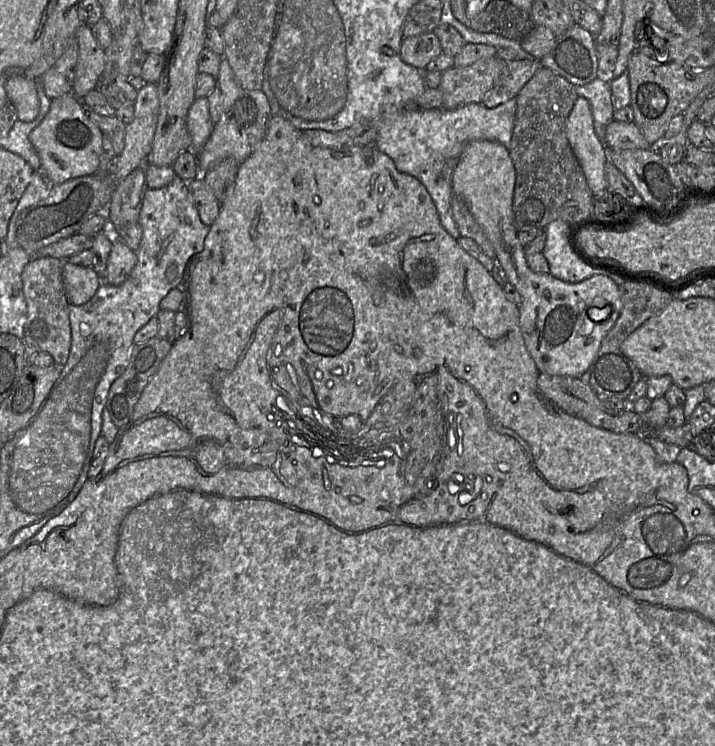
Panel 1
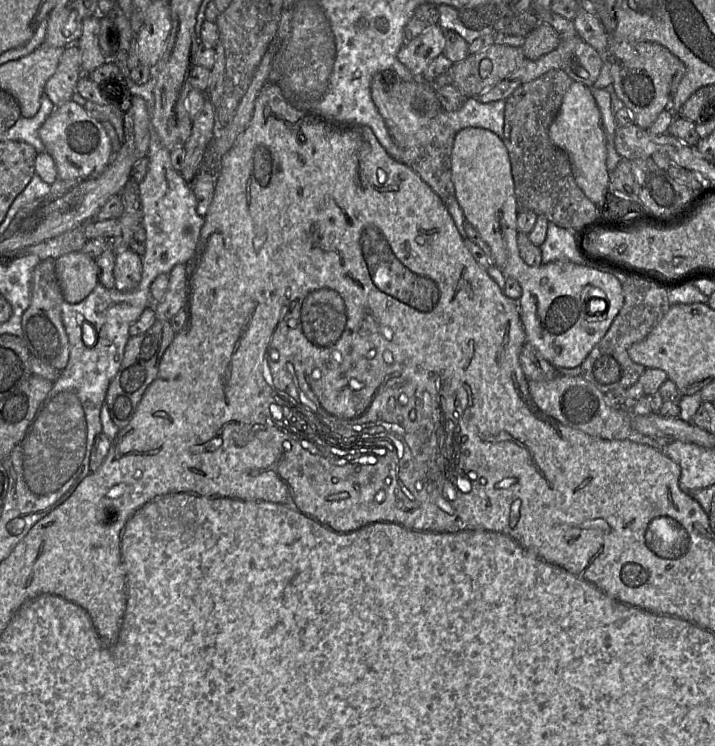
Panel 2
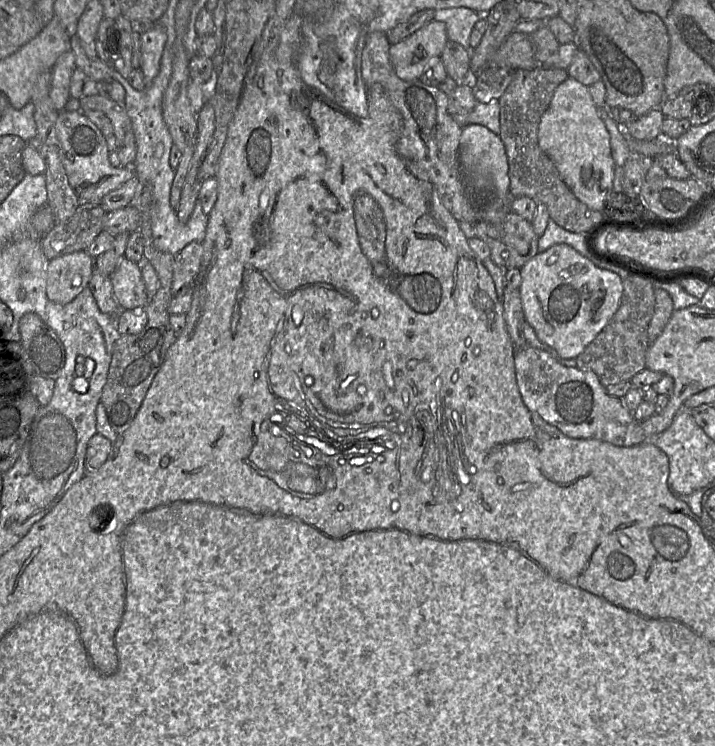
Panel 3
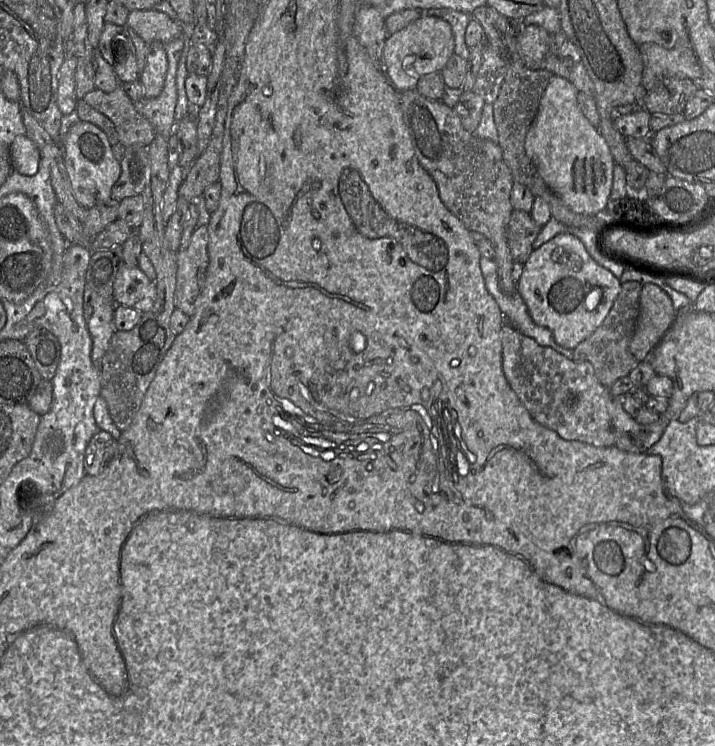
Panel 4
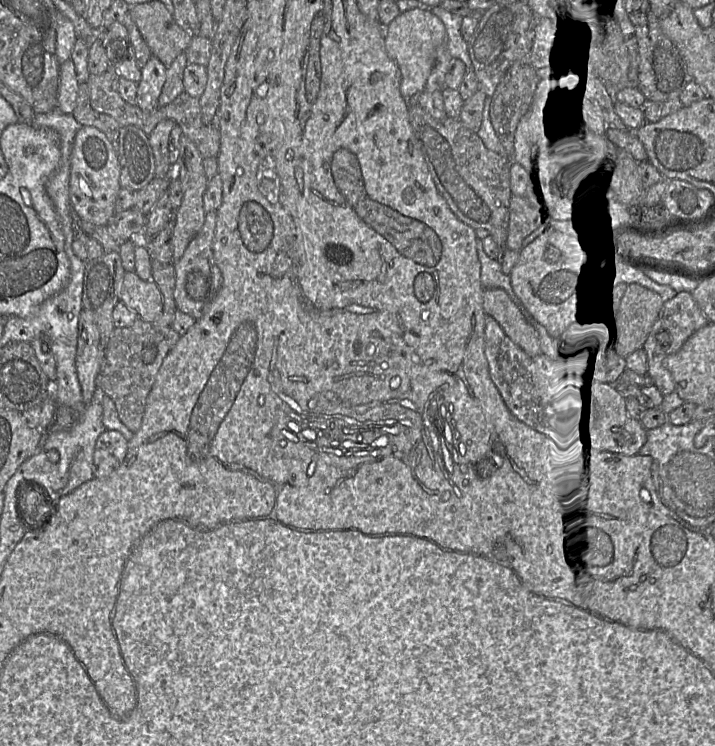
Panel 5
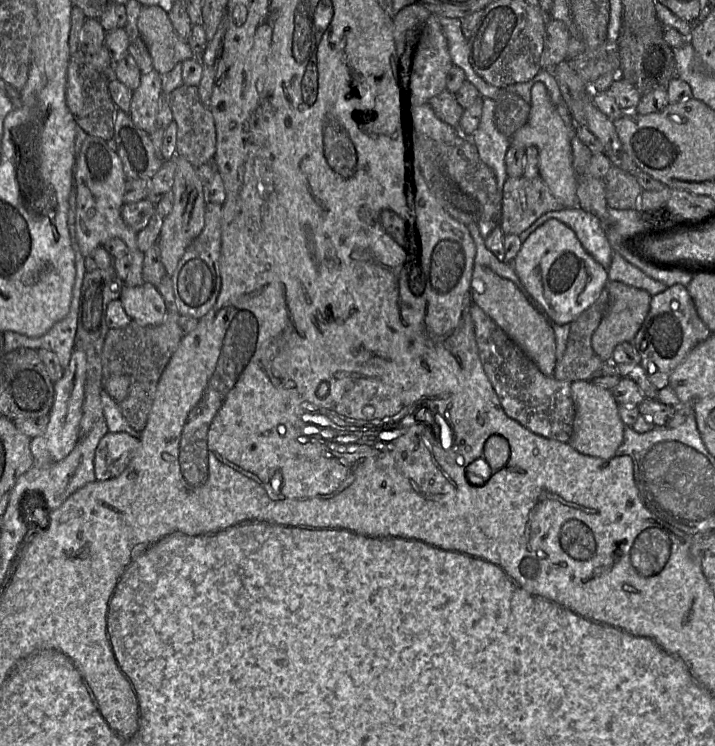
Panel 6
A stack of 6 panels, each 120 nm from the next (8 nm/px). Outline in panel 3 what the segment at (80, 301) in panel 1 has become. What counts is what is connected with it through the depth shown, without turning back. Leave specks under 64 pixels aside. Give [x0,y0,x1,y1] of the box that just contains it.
[47,251,94,304]

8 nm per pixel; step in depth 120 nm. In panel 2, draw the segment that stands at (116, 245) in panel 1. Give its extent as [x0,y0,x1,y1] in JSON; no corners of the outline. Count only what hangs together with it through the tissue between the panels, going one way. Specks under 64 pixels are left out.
[113,248,142,292]

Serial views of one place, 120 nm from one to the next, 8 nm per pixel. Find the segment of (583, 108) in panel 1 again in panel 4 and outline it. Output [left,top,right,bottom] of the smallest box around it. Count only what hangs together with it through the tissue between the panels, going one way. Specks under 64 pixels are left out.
[525,76,615,216]

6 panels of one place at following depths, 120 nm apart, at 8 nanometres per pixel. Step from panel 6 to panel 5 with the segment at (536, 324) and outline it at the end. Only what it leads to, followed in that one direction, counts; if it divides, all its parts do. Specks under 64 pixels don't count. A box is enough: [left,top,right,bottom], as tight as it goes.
[483,289,543,356]

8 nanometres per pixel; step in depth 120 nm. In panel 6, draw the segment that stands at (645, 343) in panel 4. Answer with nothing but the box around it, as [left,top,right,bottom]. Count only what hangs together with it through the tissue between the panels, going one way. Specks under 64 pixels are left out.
[592,281,652,362]

